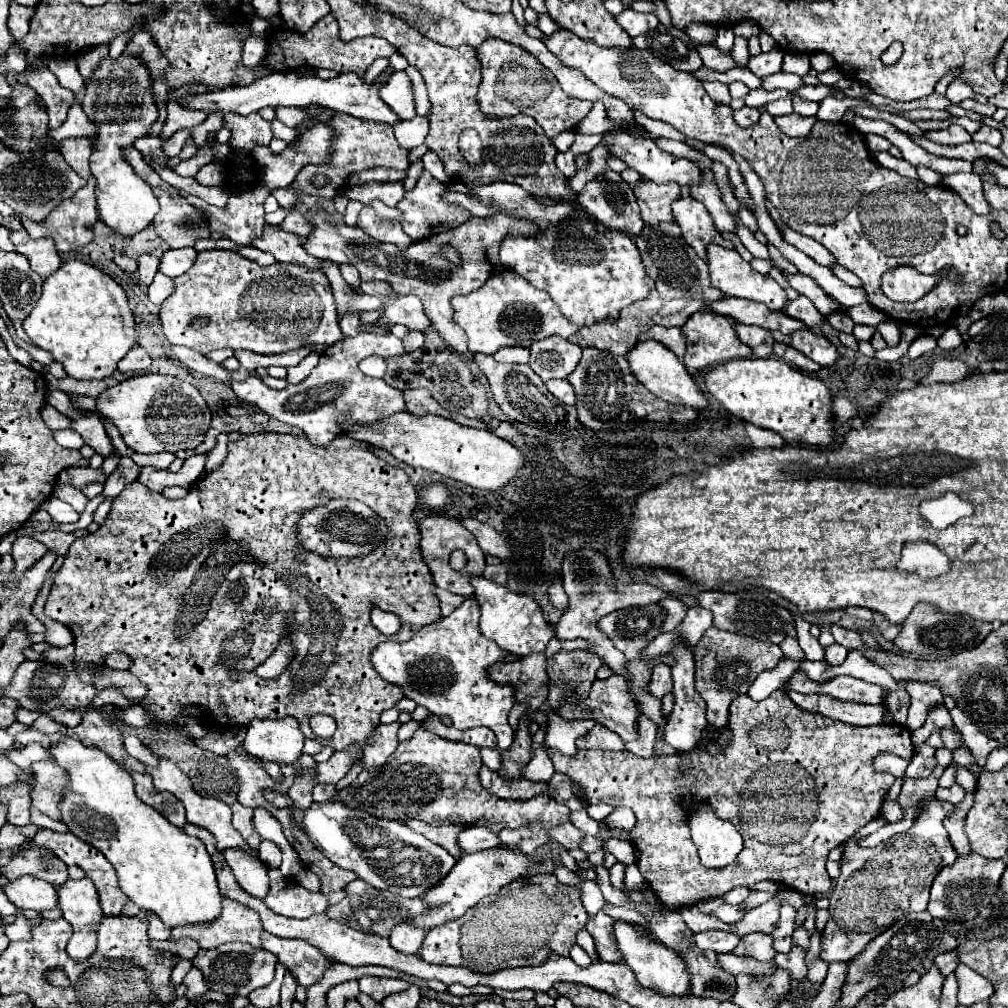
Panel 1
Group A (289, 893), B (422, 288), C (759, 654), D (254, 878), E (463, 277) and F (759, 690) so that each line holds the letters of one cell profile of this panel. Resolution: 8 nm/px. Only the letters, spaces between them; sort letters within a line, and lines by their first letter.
A
B E
C
D
F

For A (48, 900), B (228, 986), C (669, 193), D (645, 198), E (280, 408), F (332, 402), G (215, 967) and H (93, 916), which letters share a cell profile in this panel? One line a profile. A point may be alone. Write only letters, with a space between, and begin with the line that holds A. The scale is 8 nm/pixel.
A
B G
C D
E F
H

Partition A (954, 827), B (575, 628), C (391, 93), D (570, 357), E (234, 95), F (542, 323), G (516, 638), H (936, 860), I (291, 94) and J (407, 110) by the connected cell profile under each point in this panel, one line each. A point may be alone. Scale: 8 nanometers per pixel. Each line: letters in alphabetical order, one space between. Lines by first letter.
A
B
C J
D
E I
F
G
H

